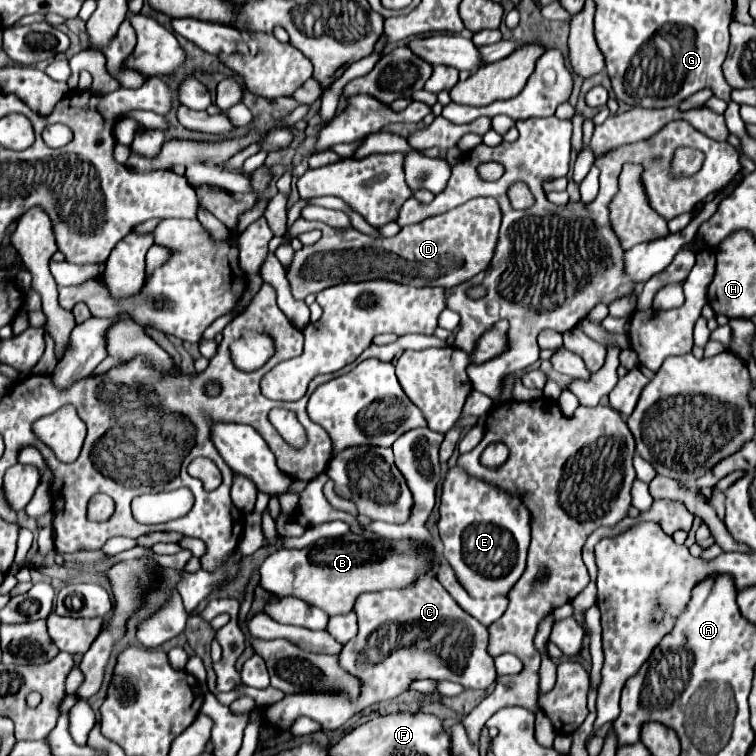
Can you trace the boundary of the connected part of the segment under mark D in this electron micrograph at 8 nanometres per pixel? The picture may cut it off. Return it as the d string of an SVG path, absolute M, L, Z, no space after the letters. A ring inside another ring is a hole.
M478 197L476 201L468 201L466 207L456 207L456 211L406 225L390 239L374 239L356 229L338 233L326 223L310 225L324 227L322 239L294 251L292 263L286 267L286 279L290 281L294 299L306 299L306 295L320 293L332 285L366 279L394 279L414 287L440 285L450 289L490 267L498 243L500 219L500 207L492 197Z

